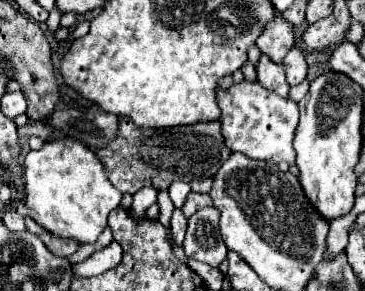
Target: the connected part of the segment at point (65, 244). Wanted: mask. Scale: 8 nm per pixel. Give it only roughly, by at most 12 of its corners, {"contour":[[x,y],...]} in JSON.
{"contour":[[30,217],[26,229],[40,235],[54,255],[70,257],[80,243],[52,235]]}

